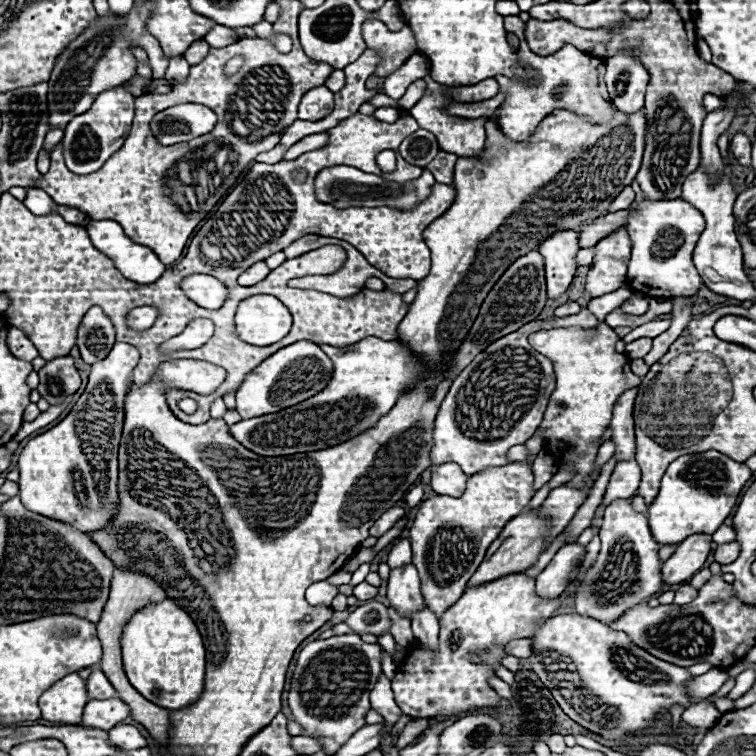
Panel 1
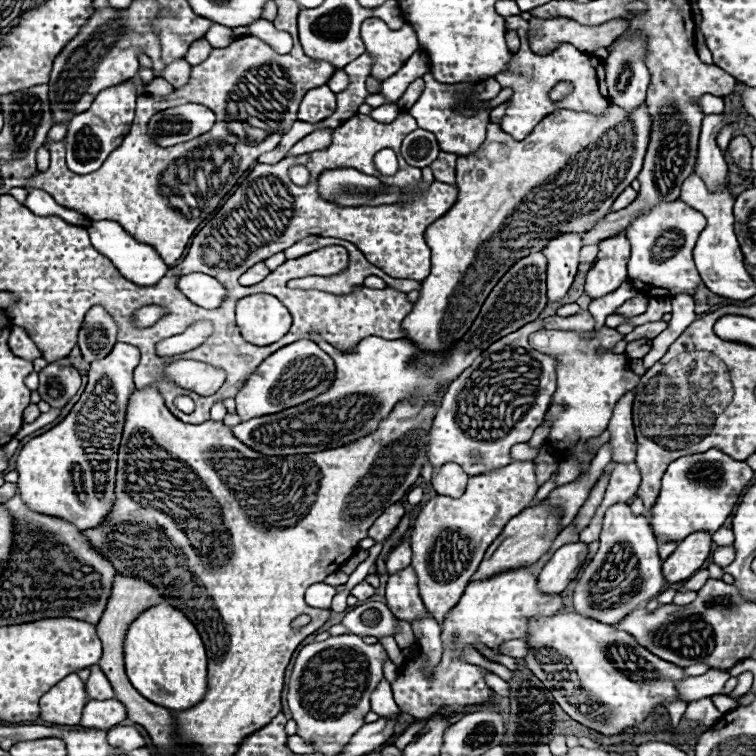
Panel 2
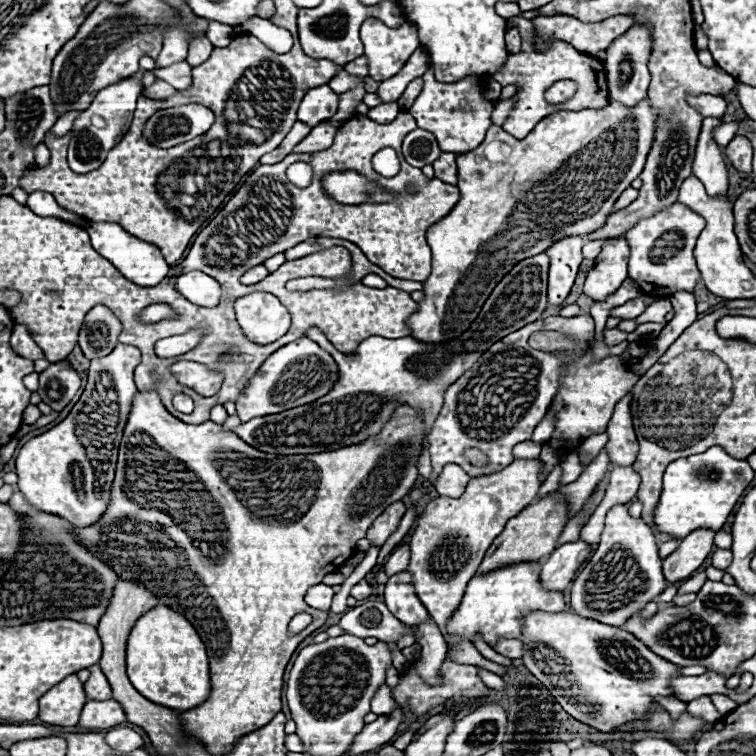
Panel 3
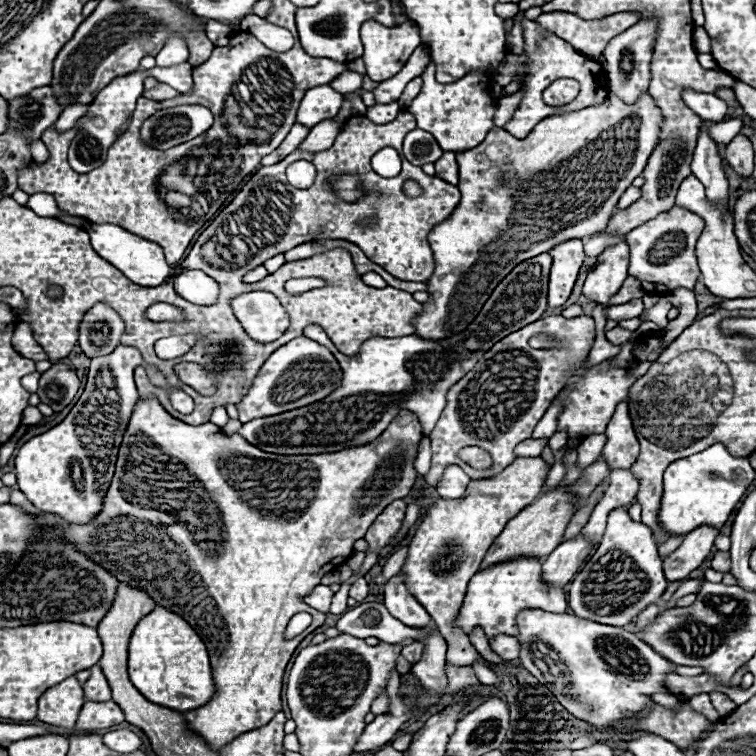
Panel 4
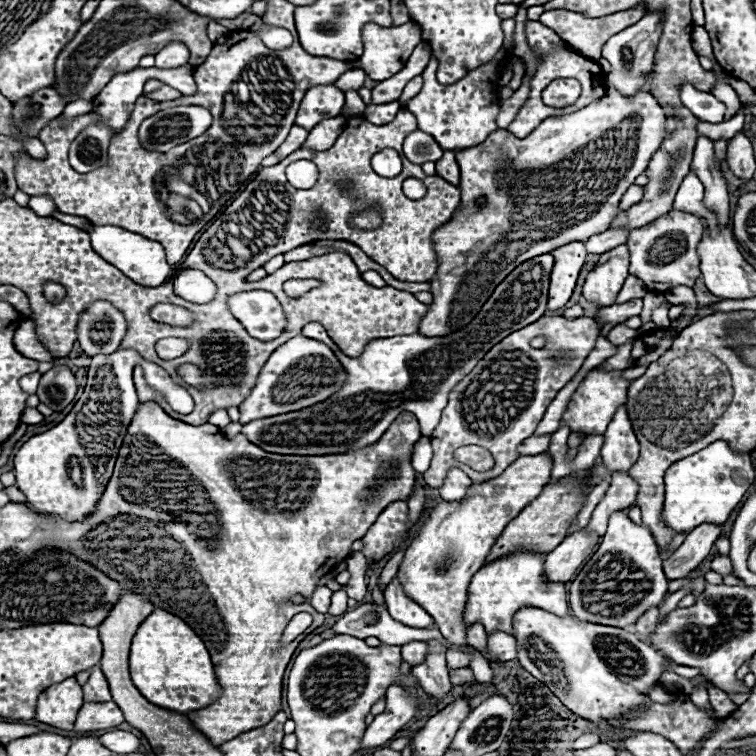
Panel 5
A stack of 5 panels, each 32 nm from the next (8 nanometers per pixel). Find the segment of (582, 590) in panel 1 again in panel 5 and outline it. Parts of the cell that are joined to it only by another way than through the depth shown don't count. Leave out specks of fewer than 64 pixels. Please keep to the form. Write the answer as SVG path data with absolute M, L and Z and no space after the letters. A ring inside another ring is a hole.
M614 512L598 552L586 562L568 594L570 608L578 620L590 620L594 624L614 628L628 628L636 624L646 610L660 606L668 594L668 580L664 576L662 558L650 530L636 526L626 512Z

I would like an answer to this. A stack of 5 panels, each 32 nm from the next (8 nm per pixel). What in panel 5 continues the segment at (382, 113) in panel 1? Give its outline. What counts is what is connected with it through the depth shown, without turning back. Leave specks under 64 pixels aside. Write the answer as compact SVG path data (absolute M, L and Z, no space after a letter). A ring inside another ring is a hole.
M390 102L390 104L382 104L382 106L370 104L364 110L364 118L368 122L374 122L374 124L386 124L386 122L394 120L394 116L398 114L398 110L400 110L398 102Z

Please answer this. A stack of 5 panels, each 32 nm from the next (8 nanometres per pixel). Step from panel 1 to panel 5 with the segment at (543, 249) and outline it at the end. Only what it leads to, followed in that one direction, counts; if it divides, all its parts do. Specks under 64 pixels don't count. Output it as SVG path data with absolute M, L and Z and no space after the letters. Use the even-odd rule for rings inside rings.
M572 242L572 244L560 246L552 252L552 256L556 258L556 264L552 268L548 310L558 310L570 300L576 280L578 280L578 274L586 260L586 254L588 252L582 242Z

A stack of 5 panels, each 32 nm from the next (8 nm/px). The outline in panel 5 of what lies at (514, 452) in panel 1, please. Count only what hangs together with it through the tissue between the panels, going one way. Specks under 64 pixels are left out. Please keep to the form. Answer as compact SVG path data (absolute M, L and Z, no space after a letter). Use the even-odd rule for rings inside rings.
M544 434L544 436L530 436L526 438L520 446L518 446L518 452L522 456L536 456L538 452L546 452L550 446L550 434Z

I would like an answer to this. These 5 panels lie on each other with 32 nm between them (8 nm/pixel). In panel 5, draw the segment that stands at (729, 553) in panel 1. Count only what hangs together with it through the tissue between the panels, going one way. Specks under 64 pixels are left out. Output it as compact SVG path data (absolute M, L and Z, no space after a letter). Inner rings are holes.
M716 556L716 558L712 560L712 570L718 572L718 574L722 574L722 576L730 574L730 572L732 572L732 562L730 562L730 558L728 558L728 556Z

